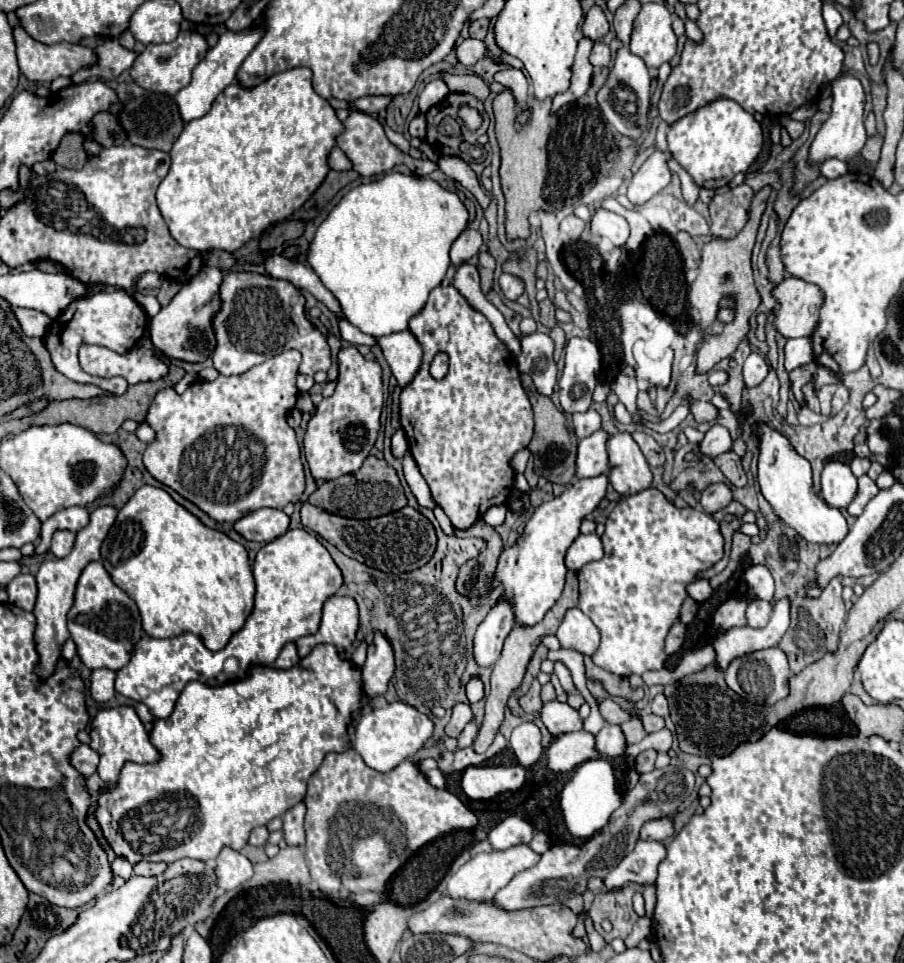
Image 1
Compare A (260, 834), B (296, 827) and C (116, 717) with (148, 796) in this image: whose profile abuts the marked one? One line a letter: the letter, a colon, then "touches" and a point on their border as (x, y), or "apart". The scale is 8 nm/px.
A: touches (253, 829)
B: touches (292, 807)
C: touches (137, 762)

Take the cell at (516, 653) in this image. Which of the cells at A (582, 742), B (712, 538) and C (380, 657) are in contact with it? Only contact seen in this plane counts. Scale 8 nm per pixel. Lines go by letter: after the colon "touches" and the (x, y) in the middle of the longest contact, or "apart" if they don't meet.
A: apart
B: touches (578, 588)
C: apart

